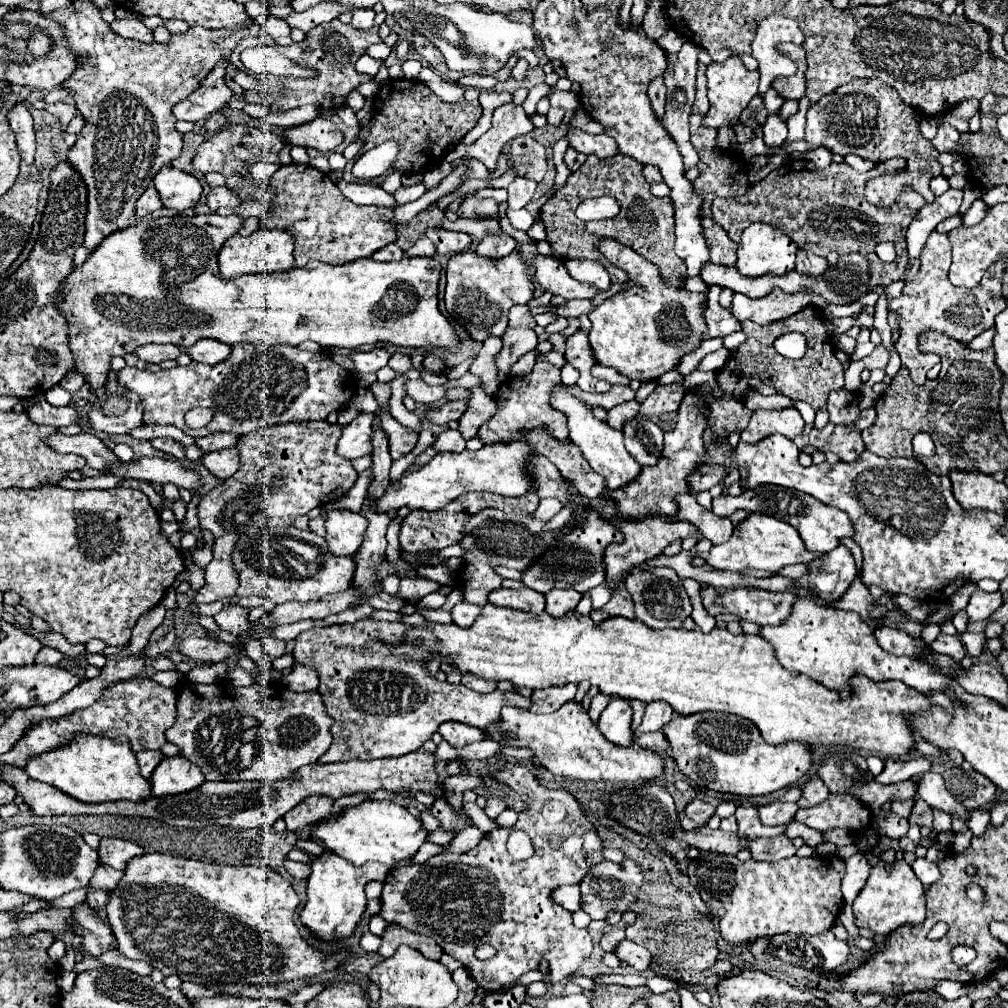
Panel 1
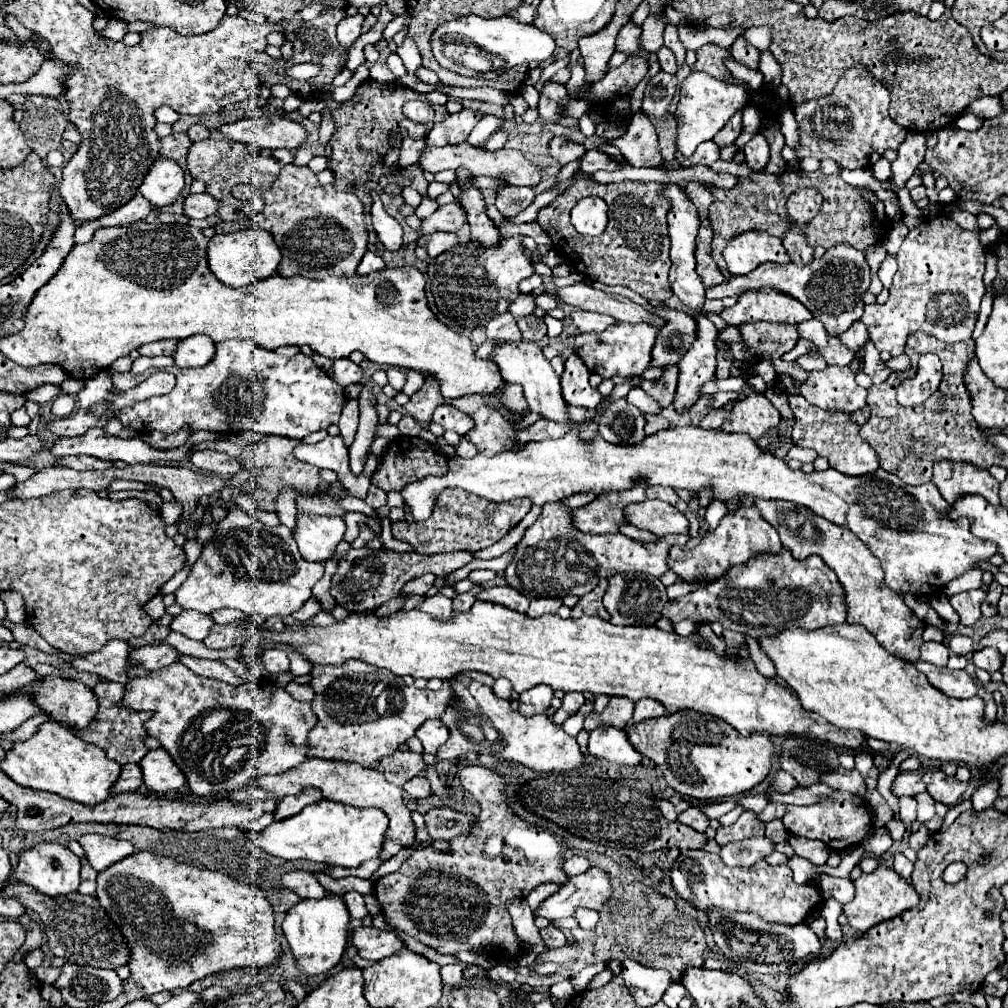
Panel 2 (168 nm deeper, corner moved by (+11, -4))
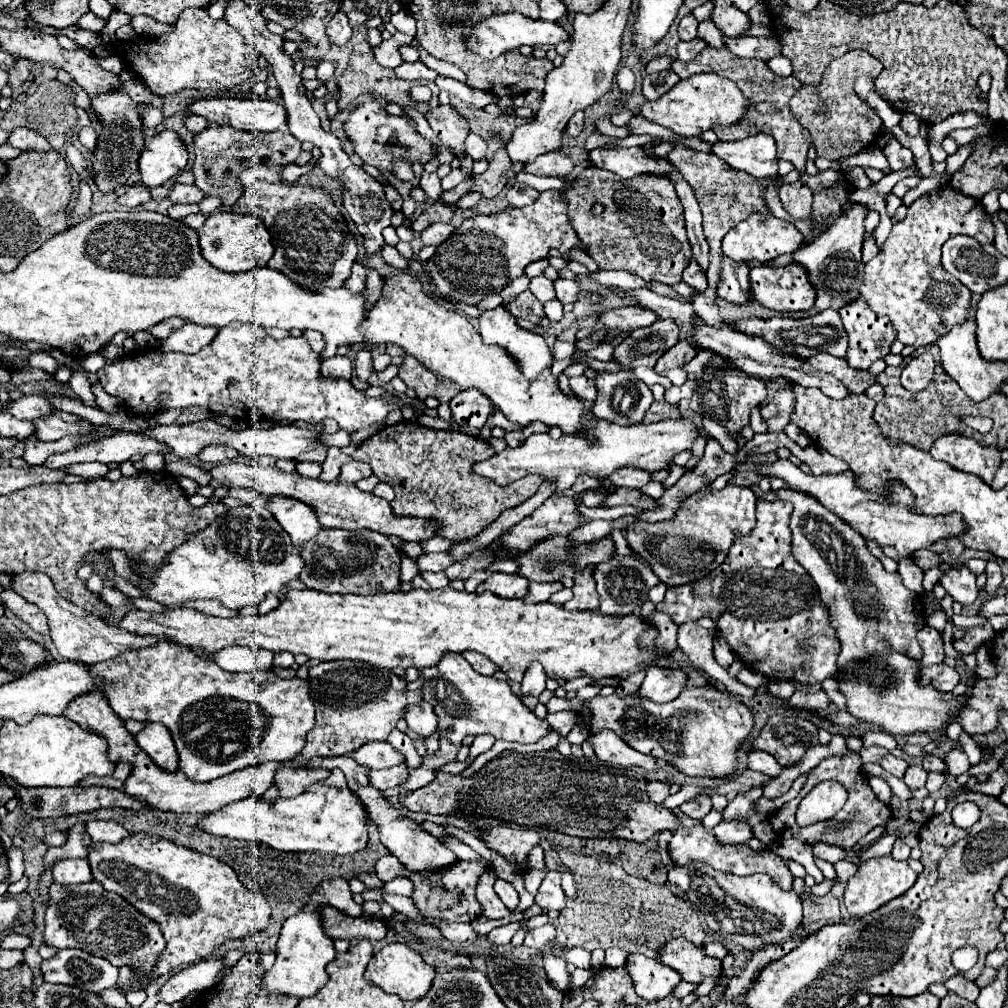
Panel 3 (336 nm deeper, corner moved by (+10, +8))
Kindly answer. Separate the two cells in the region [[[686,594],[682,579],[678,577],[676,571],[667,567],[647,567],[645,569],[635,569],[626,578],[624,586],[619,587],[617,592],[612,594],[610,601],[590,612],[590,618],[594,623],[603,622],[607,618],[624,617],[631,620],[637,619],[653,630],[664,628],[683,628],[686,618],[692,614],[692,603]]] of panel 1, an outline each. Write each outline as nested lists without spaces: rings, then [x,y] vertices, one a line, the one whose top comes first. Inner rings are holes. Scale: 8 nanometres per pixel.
[[[647,567],[645,569],[635,569],[626,578],[624,586],[632,597],[636,619],[647,624],[653,630],[664,628],[683,628],[686,618],[692,614],[692,603],[684,586],[682,579],[678,577],[676,571],[667,567]]]
[[[625,586],[619,587],[605,606],[598,610],[593,609],[590,612],[590,618],[592,618],[594,623],[603,622],[607,618],[612,617],[636,619],[634,603]]]

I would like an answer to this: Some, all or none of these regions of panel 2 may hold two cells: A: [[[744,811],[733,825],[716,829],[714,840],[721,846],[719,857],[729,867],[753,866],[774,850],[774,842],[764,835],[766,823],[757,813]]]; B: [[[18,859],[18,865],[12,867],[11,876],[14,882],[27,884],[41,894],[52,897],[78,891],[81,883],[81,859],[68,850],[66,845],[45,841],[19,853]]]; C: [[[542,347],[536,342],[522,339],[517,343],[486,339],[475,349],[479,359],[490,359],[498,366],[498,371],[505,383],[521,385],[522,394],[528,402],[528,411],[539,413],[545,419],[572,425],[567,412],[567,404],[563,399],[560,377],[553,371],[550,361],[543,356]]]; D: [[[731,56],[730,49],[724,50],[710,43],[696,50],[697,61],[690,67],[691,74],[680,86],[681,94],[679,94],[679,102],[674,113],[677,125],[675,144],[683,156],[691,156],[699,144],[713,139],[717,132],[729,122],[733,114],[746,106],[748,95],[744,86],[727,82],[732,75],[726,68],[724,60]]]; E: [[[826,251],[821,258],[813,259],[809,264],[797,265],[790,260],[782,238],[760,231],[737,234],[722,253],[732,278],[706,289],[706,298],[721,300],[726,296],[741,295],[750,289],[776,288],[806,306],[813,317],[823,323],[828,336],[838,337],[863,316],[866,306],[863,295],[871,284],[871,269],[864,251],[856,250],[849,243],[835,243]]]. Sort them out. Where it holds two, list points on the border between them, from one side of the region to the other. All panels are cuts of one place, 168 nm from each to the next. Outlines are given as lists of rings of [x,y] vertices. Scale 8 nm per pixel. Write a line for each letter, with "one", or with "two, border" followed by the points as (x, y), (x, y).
A: two, border (764, 835), (734, 840), (721, 846)
B: one
C: one
D: two, border (692, 71), (704, 71), (708, 75), (726, 80)
E: two, border (791, 263), (765, 261), (747, 274), (732, 276)

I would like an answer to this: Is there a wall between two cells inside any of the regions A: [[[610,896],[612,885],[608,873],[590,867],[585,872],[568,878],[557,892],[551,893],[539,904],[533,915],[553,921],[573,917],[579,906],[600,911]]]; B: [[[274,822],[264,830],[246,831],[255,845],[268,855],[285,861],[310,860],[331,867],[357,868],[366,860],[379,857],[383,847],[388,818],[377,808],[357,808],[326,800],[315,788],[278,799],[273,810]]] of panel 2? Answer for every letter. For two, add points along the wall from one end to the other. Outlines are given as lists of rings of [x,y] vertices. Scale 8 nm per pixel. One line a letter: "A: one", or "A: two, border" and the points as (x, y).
A: one
B: two, border (323, 798), (309, 804), (294, 815), (275, 821)

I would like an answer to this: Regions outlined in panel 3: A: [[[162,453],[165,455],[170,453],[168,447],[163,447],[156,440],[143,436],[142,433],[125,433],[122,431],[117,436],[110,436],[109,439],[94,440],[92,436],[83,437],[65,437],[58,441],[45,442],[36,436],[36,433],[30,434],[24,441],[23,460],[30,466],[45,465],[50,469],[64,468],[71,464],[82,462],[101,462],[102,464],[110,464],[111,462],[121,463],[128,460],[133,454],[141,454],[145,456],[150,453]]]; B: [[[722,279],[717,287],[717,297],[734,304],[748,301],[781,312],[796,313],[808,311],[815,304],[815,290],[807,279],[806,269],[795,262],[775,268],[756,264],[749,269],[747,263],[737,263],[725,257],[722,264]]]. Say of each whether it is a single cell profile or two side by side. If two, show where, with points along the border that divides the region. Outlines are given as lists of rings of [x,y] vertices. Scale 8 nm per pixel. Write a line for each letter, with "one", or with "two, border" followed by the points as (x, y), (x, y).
A: two, border (94, 440), (81, 443), (65, 451), (52, 453), (43, 462), (44, 464)
B: two, border (749, 269), (748, 293), (751, 300)

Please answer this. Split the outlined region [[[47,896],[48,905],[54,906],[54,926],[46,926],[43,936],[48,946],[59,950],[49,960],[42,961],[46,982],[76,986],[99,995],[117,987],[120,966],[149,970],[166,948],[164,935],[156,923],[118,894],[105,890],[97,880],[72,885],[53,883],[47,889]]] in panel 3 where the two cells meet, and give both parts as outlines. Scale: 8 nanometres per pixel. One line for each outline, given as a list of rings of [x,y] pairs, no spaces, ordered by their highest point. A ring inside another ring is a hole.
[[[97,880],[83,884],[63,885],[50,884],[47,889],[48,905],[54,906],[54,926],[46,926],[43,936],[48,946],[58,949],[76,948],[99,956],[111,962],[113,966],[127,965],[131,969],[149,970],[156,965],[160,953],[166,948],[164,935],[159,932],[159,926],[148,920],[134,906],[128,904],[118,894],[105,890]]]
[[[76,948],[59,949],[56,955],[49,960],[43,960],[41,964],[44,981],[54,984],[76,986],[86,990],[86,992],[92,992],[92,994],[97,995],[106,991],[106,989],[117,987],[118,968],[119,967],[113,966],[111,962],[108,962],[108,960],[104,958],[94,956],[94,954]]]

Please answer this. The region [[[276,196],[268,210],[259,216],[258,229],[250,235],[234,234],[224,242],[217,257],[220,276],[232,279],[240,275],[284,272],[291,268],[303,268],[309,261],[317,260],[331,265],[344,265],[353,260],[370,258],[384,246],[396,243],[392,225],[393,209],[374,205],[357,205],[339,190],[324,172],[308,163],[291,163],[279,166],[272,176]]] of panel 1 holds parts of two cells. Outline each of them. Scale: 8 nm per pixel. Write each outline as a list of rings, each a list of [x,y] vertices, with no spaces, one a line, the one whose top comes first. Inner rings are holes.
[[[291,163],[279,166],[272,176],[276,196],[271,200],[268,210],[259,216],[258,229],[275,229],[288,232],[295,243],[295,267],[303,268],[309,261],[317,260],[331,265],[344,265],[353,260],[370,258],[384,246],[396,243],[392,225],[393,209],[374,205],[357,205],[339,190],[324,172],[316,170],[308,163]]]
[[[257,229],[253,234],[234,234],[224,242],[217,257],[220,276],[232,279],[240,275],[284,272],[295,267],[295,243],[288,232],[275,229]]]

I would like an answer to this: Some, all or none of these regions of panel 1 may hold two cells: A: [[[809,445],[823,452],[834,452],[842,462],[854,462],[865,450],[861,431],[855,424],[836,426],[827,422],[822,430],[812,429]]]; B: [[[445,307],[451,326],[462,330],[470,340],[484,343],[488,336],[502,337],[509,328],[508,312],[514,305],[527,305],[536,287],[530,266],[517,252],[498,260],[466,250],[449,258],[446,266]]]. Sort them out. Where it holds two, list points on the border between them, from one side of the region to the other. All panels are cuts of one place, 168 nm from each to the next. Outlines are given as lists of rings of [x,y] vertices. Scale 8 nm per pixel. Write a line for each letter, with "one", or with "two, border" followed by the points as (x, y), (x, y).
A: one
B: one

